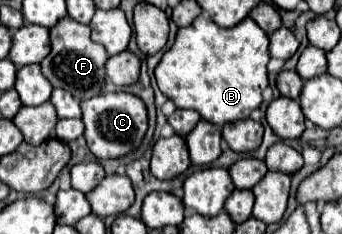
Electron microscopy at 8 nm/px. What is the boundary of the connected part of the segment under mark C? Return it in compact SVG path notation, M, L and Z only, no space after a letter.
M127 92L99 94L81 102L85 140L97 158L121 158L135 150L147 132L147 110L141 98Z

